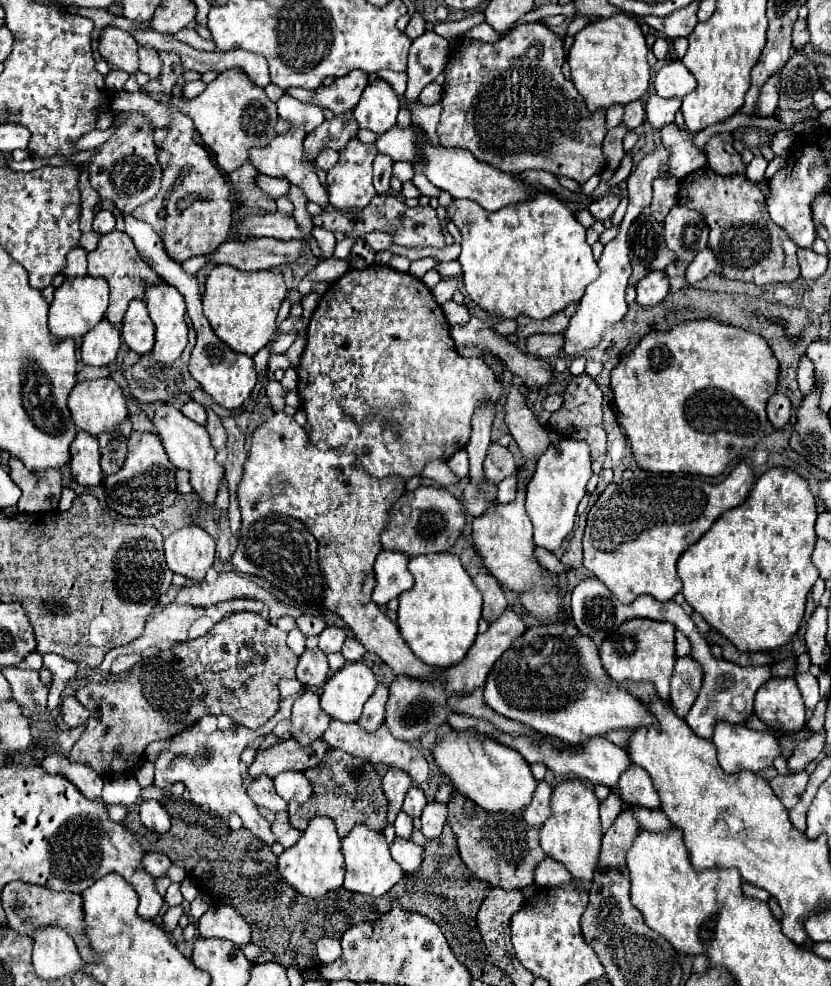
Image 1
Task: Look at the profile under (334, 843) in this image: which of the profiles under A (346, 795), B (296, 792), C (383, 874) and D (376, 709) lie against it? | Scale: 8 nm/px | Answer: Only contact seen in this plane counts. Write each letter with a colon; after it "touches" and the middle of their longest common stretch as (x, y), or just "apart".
A: touches (328, 818)
B: apart
C: touches (344, 862)
D: apart

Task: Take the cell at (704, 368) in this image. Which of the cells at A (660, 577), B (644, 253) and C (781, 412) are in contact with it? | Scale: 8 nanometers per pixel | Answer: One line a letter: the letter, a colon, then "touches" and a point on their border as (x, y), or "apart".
A: touches (680, 474)
B: apart
C: touches (765, 409)

